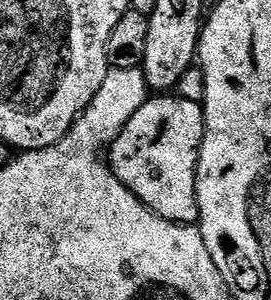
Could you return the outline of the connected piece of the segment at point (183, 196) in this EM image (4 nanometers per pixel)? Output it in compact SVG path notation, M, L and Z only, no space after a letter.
M156 94L122 126L122 134L118 134L107 149L106 163L118 182L129 188L151 212L175 224L195 225L200 219L196 171L203 140L201 101L187 100L179 94Z

